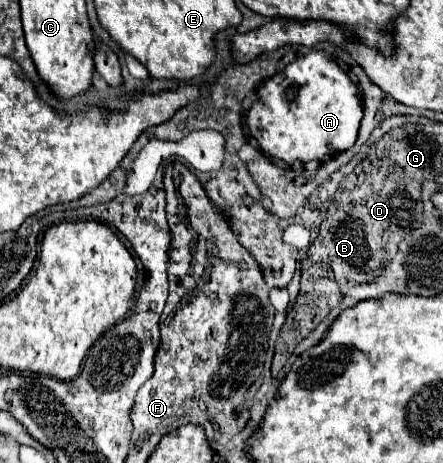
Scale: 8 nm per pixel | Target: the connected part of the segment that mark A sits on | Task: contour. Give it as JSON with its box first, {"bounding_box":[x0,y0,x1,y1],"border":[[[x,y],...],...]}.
{"bounding_box":[246,51,362,165],"border":[[[310,51],[308,55],[290,63],[284,71],[270,77],[258,89],[258,101],[248,111],[246,123],[250,127],[250,135],[258,141],[262,153],[272,159],[280,159],[292,165],[296,159],[300,161],[330,161],[338,153],[350,149],[358,139],[358,129],[362,121],[362,103],[358,97],[358,85],[348,77],[334,59],[330,59],[324,51]]]}

